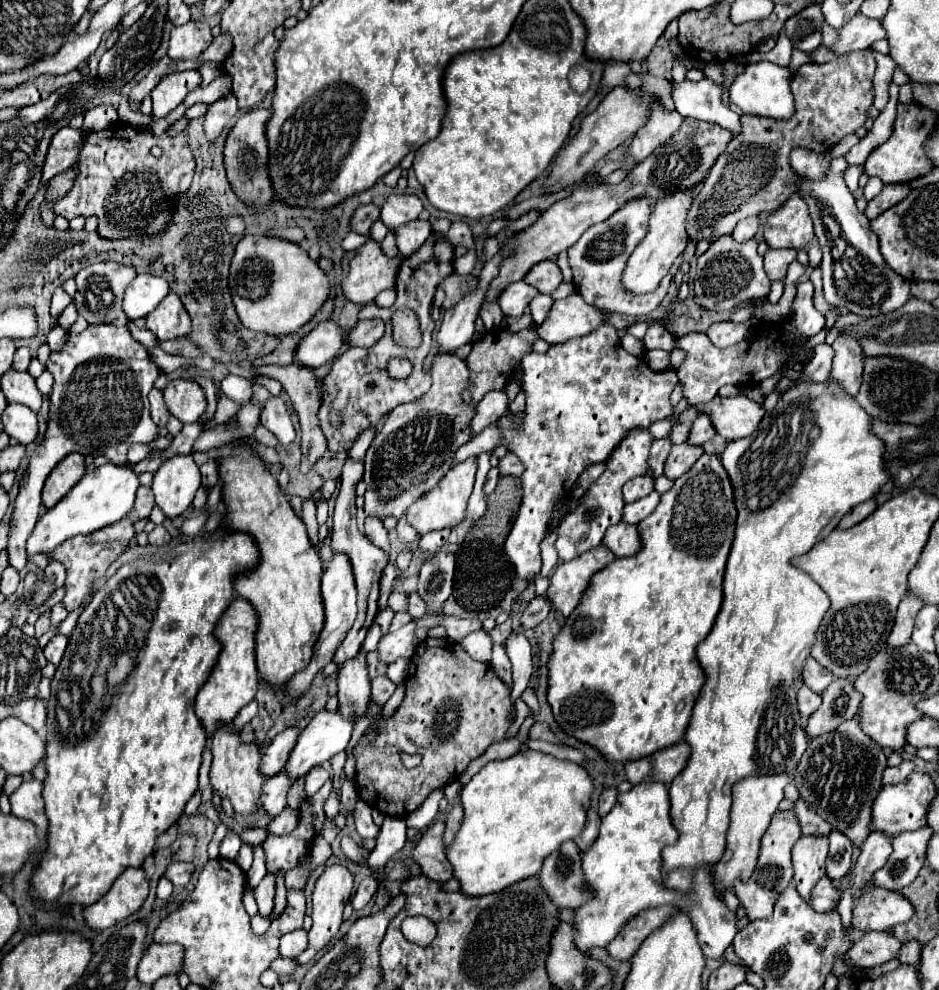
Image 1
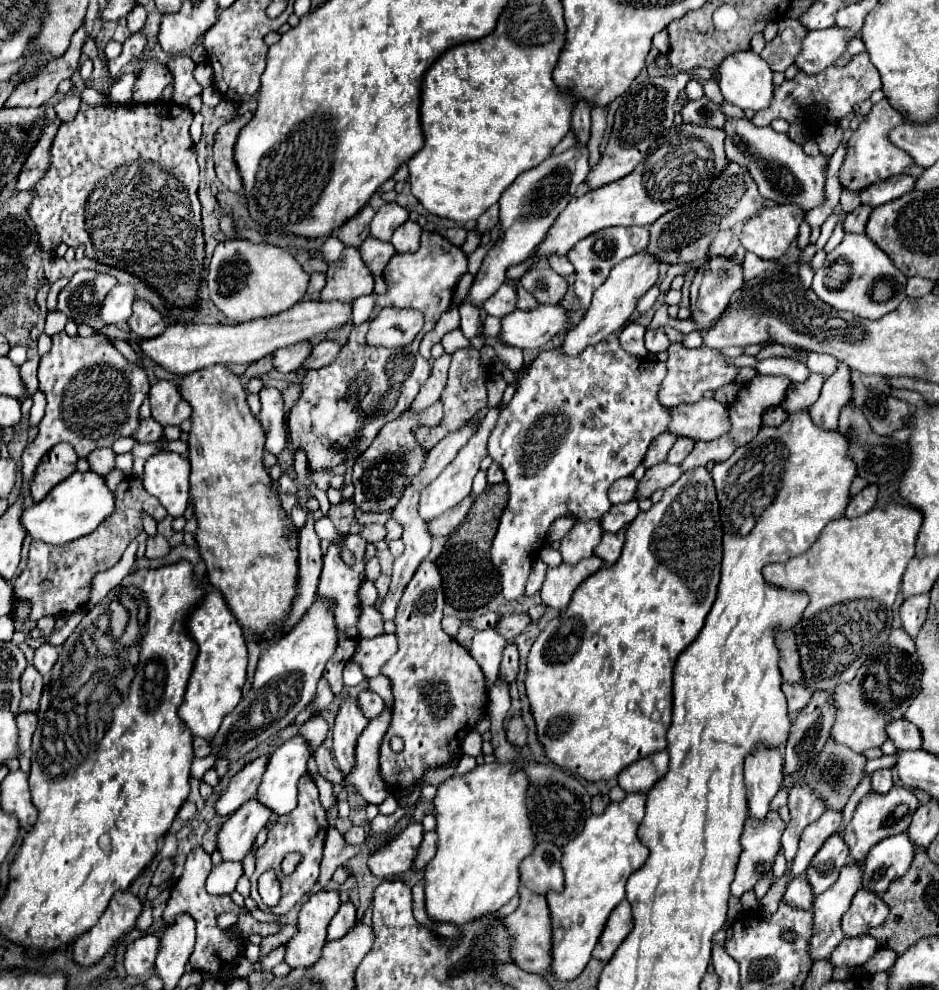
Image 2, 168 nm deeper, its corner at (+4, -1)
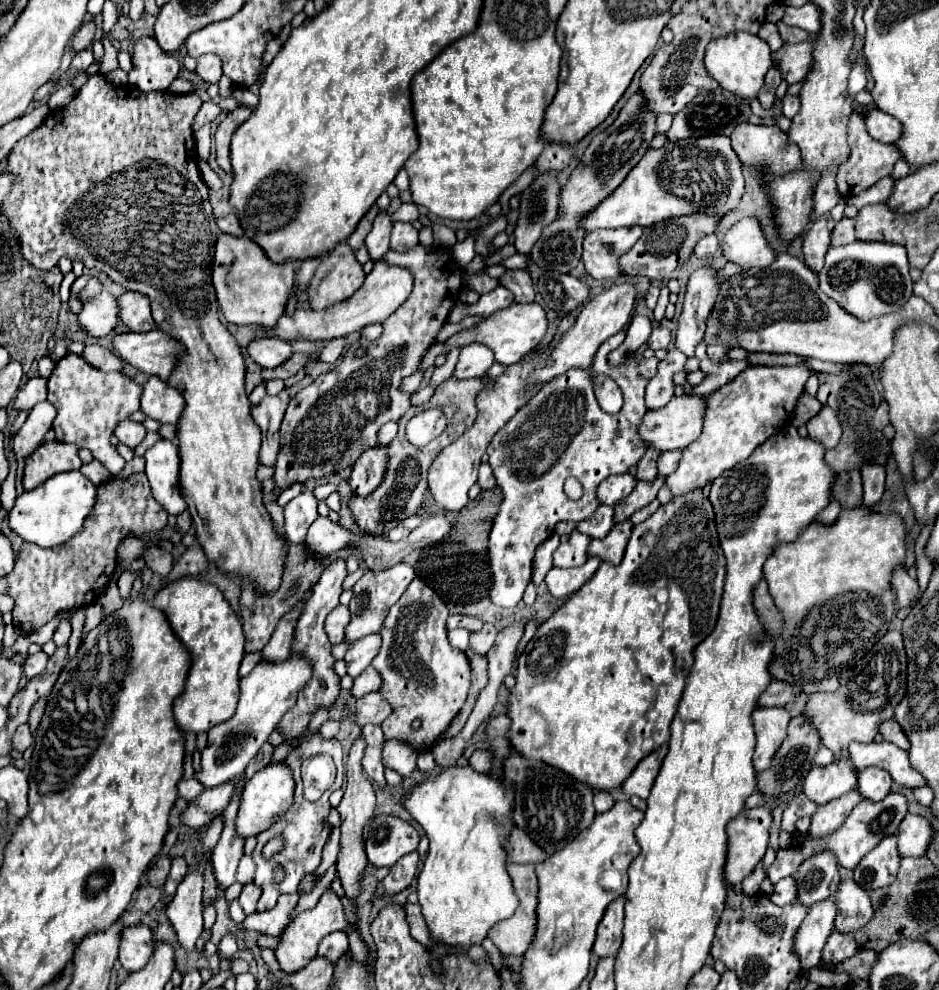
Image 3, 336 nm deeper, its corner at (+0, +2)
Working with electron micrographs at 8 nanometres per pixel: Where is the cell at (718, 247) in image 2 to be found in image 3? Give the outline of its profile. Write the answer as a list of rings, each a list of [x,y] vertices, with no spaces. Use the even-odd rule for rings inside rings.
[[[710,234],[710,236],[704,236],[704,238],[696,244],[694,254],[696,254],[698,258],[710,258],[710,256],[714,256],[714,254],[718,252],[718,248],[720,248],[718,236],[716,236],[716,234]]]

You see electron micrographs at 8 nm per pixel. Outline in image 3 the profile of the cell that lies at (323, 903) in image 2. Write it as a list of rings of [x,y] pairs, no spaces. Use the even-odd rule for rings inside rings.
[[[326,890],[326,892],[320,896],[318,904],[316,904],[314,908],[302,912],[302,914],[298,914],[298,916],[294,918],[294,922],[290,924],[290,928],[284,932],[282,944],[276,948],[276,960],[278,960],[280,968],[282,968],[284,972],[298,972],[300,968],[304,968],[304,966],[316,956],[318,942],[320,942],[326,934],[330,934],[330,932],[334,932],[334,930],[342,930],[342,932],[348,934],[350,952],[352,952],[352,956],[356,958],[356,962],[364,966],[364,964],[366,964],[366,954],[368,954],[368,950],[364,950],[366,946],[364,946],[364,942],[362,942],[358,930],[354,928],[354,924],[348,922],[340,898],[338,898],[332,890]]]

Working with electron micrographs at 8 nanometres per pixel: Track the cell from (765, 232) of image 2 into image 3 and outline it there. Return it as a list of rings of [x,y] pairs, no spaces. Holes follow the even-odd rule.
[[[744,218],[726,232],[722,254],[744,270],[766,268],[776,258],[776,252],[766,242],[764,230],[756,218]]]

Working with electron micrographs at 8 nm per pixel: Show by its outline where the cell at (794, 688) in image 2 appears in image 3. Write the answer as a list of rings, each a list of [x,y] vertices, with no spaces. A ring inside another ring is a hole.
[[[772,680],[768,690],[760,696],[760,706],[788,706],[798,698],[798,692],[794,692],[792,686],[784,684],[782,680]]]

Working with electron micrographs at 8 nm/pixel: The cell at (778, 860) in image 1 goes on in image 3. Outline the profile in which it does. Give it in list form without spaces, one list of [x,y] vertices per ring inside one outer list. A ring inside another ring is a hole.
[[[768,806],[744,810],[728,824],[728,858],[726,880],[736,886],[748,878],[762,860],[774,816]]]

